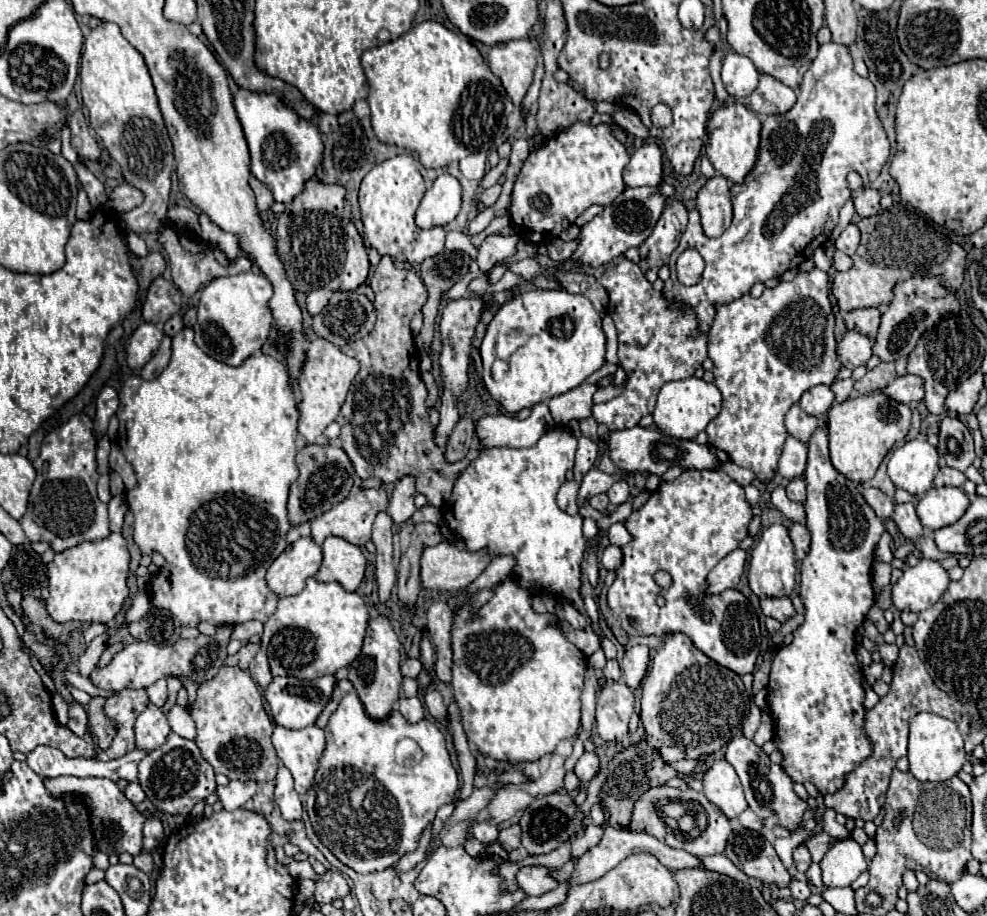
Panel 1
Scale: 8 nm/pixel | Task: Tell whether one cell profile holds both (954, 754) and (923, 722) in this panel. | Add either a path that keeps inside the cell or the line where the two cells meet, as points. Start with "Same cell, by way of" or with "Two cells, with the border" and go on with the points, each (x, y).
Same cell, by way of (938, 734)

